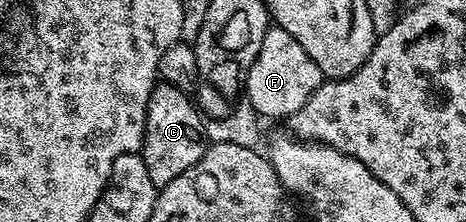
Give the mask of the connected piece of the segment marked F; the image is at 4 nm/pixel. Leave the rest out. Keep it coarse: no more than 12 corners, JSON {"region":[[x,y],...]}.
{"region":[[271,25],[245,72],[256,114],[285,120],[323,82],[304,45]]}

